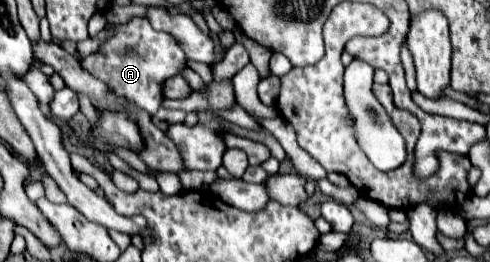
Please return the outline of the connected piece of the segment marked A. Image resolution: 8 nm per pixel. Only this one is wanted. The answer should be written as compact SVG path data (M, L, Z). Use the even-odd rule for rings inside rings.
M134 17L126 25L114 25L116 35L102 45L102 53L90 55L82 61L82 67L106 81L114 95L126 97L154 115L162 103L162 81L176 75L186 65L184 51L168 33L154 31L144 17Z

